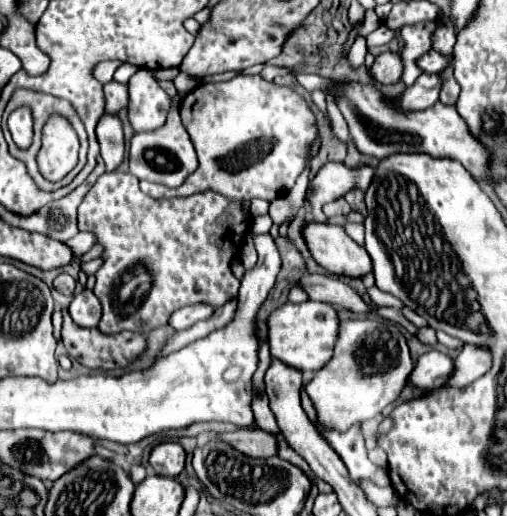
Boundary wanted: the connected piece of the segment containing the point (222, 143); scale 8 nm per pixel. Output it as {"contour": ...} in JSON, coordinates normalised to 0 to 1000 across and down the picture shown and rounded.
{"contour":[[[471,145],[444,161],[389,165],[357,196],[357,234],[389,289],[393,328],[349,366],[329,366],[321,359],[278,351],[278,370],[306,386],[337,386],[361,378],[369,382],[400,370],[424,370],[448,386],[519,382],[527,390],[538,390],[542,382],[566,378],[566,370],[582,359],[590,335],[602,328],[606,285],[625,262],[621,227],[602,192],[570,169],[550,169],[523,157],[515,145]]]}

